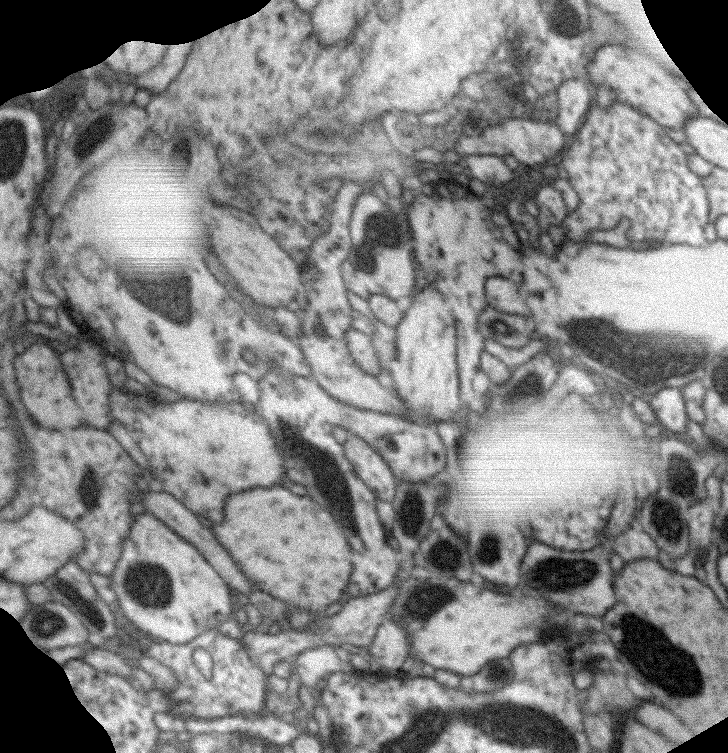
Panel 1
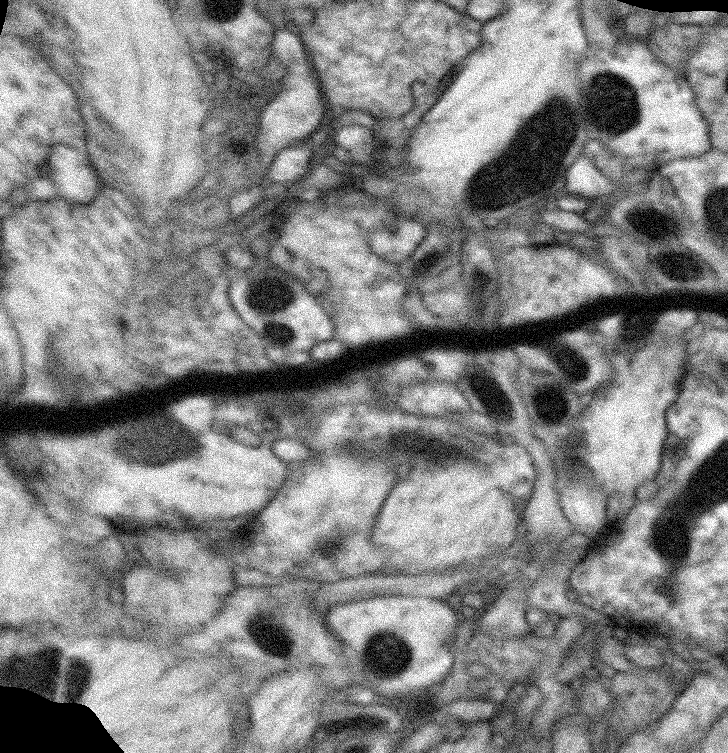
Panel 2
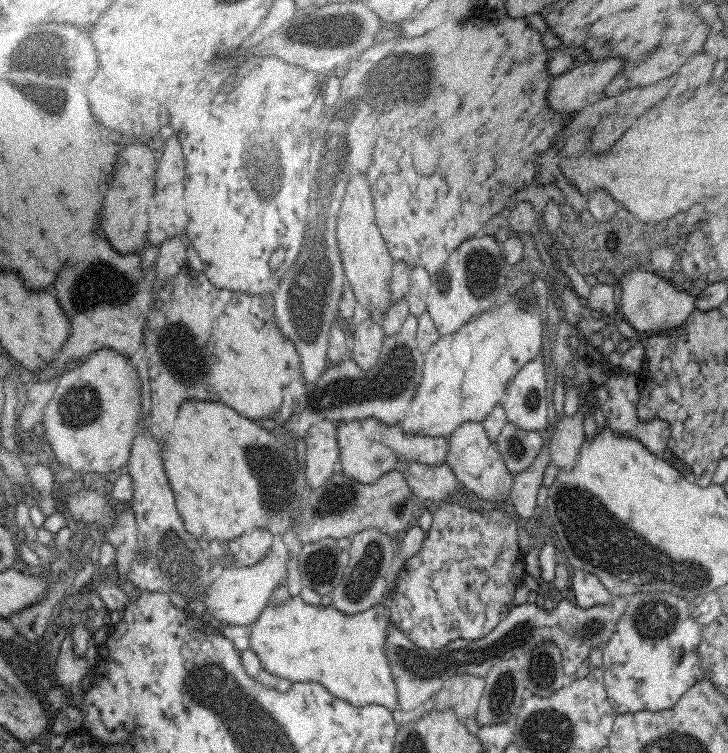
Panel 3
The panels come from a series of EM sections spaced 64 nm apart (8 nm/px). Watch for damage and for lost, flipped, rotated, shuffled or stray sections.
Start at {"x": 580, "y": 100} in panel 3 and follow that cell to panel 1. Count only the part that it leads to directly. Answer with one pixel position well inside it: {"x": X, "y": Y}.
{"x": 332, "y": 18}

